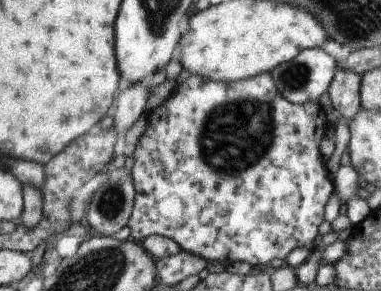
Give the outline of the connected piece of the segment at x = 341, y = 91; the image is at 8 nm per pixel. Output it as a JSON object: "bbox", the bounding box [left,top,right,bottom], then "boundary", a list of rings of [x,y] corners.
{"bbox":[327,67,360,121],"boundary":[[[338,67],[327,88],[333,112],[349,121],[360,109],[360,76],[351,69]]]}

